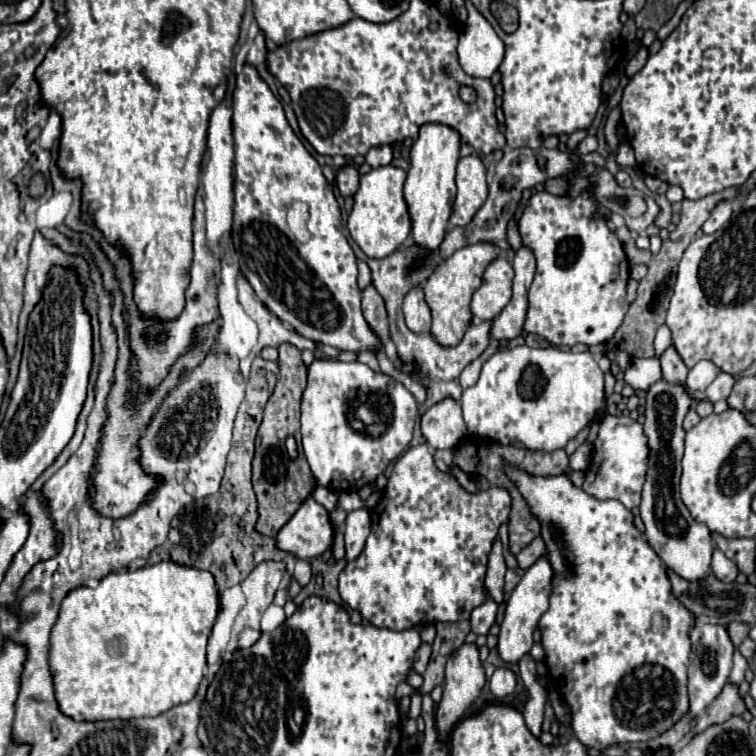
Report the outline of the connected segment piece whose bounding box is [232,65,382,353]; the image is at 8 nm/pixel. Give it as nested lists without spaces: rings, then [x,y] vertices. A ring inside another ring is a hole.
[[[246,65],[236,77],[236,89],[232,95],[232,133],[234,133],[234,223],[232,237],[236,245],[236,255],[240,271],[262,299],[262,303],[276,313],[284,323],[294,327],[300,335],[336,347],[340,351],[372,351],[382,349],[382,341],[366,323],[360,309],[360,289],[356,285],[358,269],[356,257],[346,241],[340,227],[340,207],[332,187],[322,175],[318,161],[306,151],[300,139],[290,129],[280,101],[272,95],[270,87],[258,75],[256,67]],[[292,201],[304,201],[310,205],[310,241],[300,245],[286,225],[286,211]]]

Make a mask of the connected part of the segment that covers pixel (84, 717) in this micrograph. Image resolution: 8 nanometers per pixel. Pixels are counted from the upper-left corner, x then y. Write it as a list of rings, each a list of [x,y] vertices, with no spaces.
[[[160,561],[156,565],[146,565],[142,569],[130,571],[130,573],[110,573],[102,577],[92,587],[78,587],[72,589],[60,607],[60,615],[56,625],[52,627],[50,635],[50,669],[54,671],[54,685],[56,685],[56,699],[58,707],[64,715],[72,717],[74,721],[100,721],[100,719],[134,719],[134,717],[154,717],[160,715],[176,705],[188,703],[204,677],[206,669],[206,643],[210,637],[210,631],[216,623],[216,617],[220,613],[220,593],[214,583],[214,575],[204,569],[178,565],[174,561]]]

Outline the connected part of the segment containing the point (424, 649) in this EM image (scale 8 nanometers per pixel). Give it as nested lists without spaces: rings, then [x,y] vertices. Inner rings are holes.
[[[422,643],[420,649],[416,651],[416,657],[414,657],[414,671],[416,671],[418,675],[424,673],[426,665],[428,665],[428,661],[430,661],[430,653],[432,653],[432,649],[430,649],[430,645],[426,645],[426,643]]]

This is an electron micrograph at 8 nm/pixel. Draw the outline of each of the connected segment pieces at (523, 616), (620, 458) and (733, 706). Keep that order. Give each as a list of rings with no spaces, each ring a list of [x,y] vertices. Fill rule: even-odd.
[[[540,557],[520,579],[516,589],[512,591],[508,603],[506,603],[506,613],[504,621],[500,625],[498,633],[498,655],[506,665],[516,665],[524,655],[530,653],[534,645],[534,629],[538,625],[538,619],[542,613],[548,609],[548,597],[550,597],[550,581],[552,581],[552,567],[548,565],[546,557]]]
[[[612,417],[604,419],[604,473],[596,475],[596,485],[584,487],[586,493],[592,493],[600,499],[618,499],[624,507],[636,509],[642,499],[642,485],[648,471],[648,437],[638,421],[630,417]]]
[[[728,681],[726,687],[722,689],[722,693],[706,709],[706,713],[696,721],[694,731],[690,731],[690,735],[700,733],[700,729],[706,729],[712,723],[726,721],[732,715],[742,715],[744,711],[746,711],[746,705],[744,705],[744,699],[738,693],[738,685],[734,685],[734,683]]]

